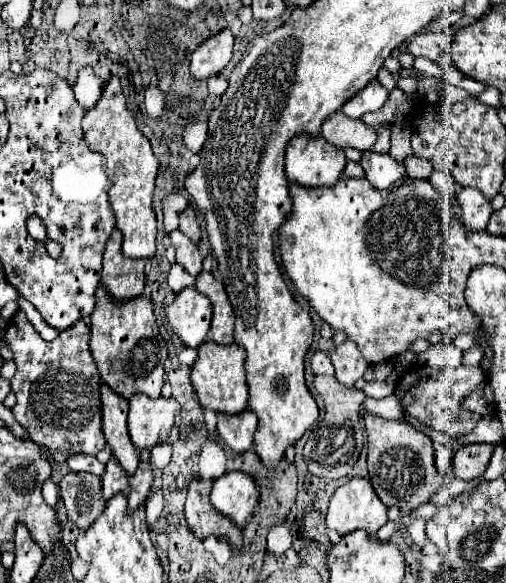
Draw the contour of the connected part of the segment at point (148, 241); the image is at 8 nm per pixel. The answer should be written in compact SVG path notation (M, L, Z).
M113 77L99 103L85 113L83 117L83 133L85 143L91 151L101 153L107 159L107 167L113 171L113 185L109 189L109 205L115 213L115 227L123 233L123 255L131 259L149 259L155 255L155 235L157 235L157 219L153 213L153 189L155 175L159 169L157 157L151 151L149 141L137 129L133 115L127 111L125 95L121 91L119 79Z

